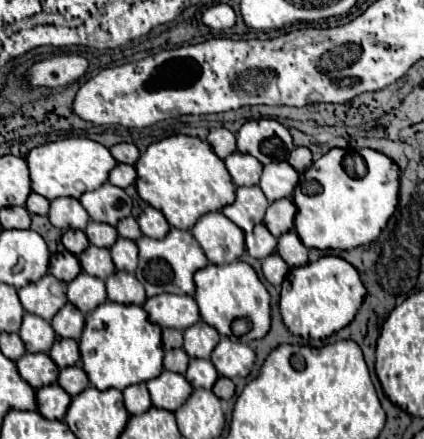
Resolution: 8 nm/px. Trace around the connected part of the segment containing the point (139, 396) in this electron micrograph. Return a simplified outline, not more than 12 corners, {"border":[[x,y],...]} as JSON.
{"border":[[145,383],[123,389],[125,407],[141,415],[151,407]]}

